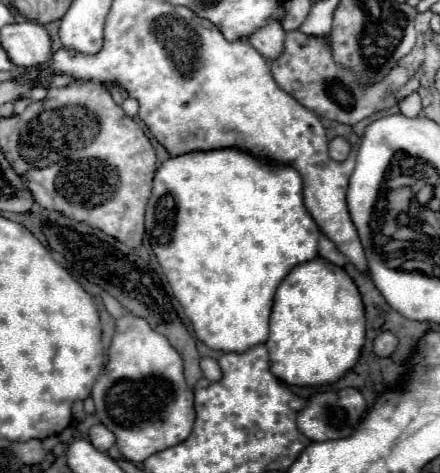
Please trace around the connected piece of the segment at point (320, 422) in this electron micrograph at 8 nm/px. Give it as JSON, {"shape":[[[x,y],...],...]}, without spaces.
{"shape":[[[344,388],[342,396],[338,392],[318,392],[314,394],[306,406],[298,412],[298,430],[310,438],[312,442],[326,442],[326,440],[336,440],[336,438],[344,438],[350,436],[352,430],[358,426],[360,418],[366,412],[366,400],[364,396],[356,390],[356,388]]]}

